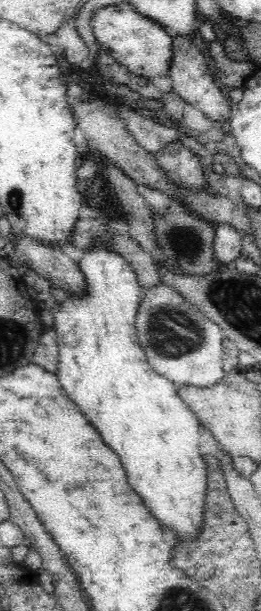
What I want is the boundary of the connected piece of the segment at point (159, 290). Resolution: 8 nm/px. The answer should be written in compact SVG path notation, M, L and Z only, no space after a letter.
M163 282L141 295L136 315L138 342L158 375L179 386L210 387L227 373L223 370L223 333L196 307Z

